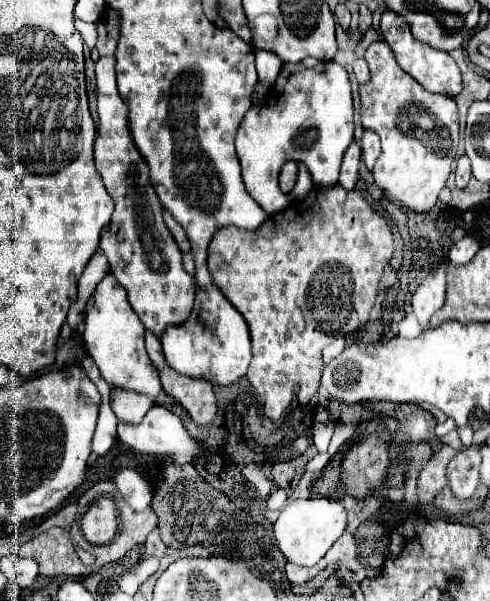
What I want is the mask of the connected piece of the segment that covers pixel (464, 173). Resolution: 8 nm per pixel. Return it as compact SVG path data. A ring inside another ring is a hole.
M462 155L462 157L458 159L458 167L456 167L456 185L458 185L460 189L464 189L464 187L468 185L468 181L470 181L470 177L472 177L470 159L468 159L466 155Z

